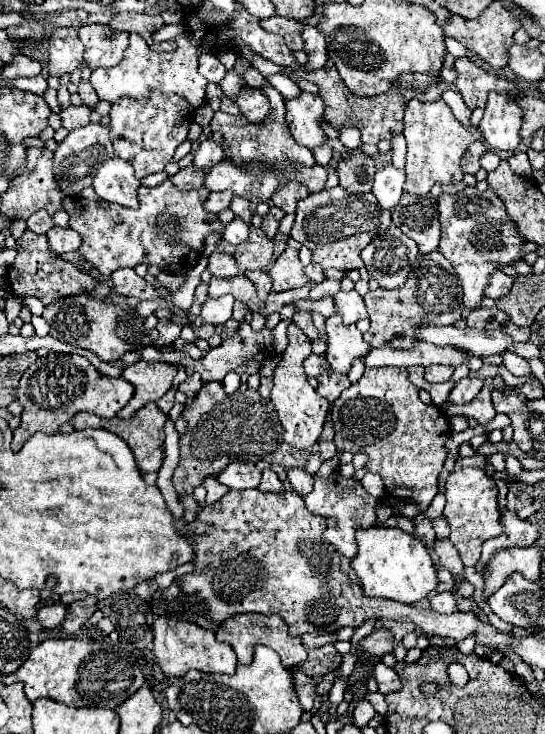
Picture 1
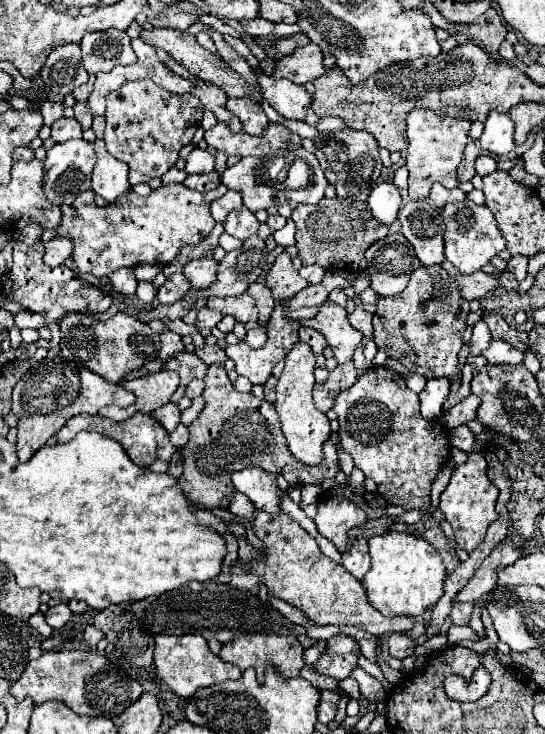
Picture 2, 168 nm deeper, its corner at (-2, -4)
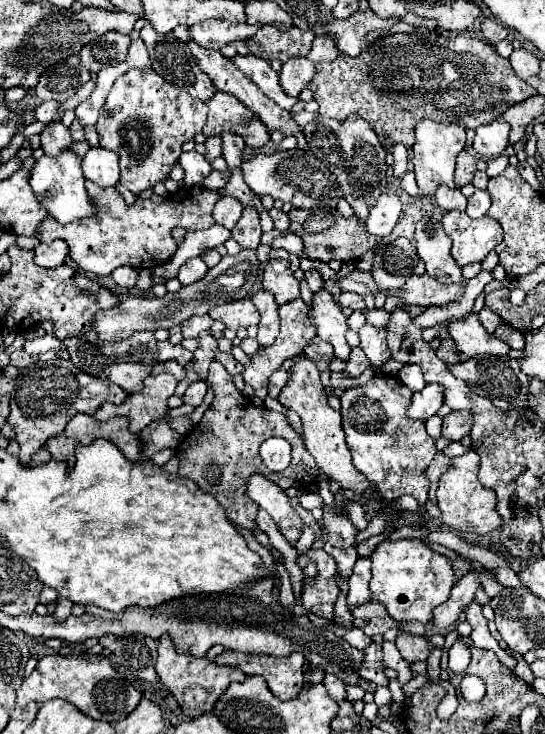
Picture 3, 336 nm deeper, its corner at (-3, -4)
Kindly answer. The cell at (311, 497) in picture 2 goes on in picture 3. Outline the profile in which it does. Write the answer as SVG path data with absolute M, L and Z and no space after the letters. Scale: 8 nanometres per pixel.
M304 524L304 528L302 528L302 536L300 536L300 540L298 540L294 546L296 546L300 552L306 552L306 550L312 546L314 538L316 538L314 530L312 530L308 524Z

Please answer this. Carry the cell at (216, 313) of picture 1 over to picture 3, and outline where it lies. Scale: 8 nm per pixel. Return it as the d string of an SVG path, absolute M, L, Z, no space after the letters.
M204 314L204 316L192 316L192 318L188 318L186 322L182 322L182 334L184 334L186 338L196 338L200 332L210 330L212 322L214 322L214 320L212 320L208 314Z

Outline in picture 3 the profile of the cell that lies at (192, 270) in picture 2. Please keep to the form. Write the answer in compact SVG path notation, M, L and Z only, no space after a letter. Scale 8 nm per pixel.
M196 256L196 258L186 260L186 262L180 266L176 278L182 282L182 286L188 286L188 284L194 284L196 280L204 278L206 272L208 272L208 266L204 264L204 260L202 260L200 256Z

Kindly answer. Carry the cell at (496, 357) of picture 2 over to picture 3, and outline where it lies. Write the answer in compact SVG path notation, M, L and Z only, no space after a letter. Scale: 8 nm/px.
M470 312L462 322L454 322L448 326L450 338L456 342L456 348L470 358L480 356L506 356L510 346L488 334L482 324L478 322L478 314Z

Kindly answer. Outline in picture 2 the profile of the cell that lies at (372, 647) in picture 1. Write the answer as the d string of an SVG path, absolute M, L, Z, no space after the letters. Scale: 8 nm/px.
M391 634L389 636L389 654L393 658L407 658L407 656L413 656L413 650L415 650L417 642L413 638L409 638L407 634Z

